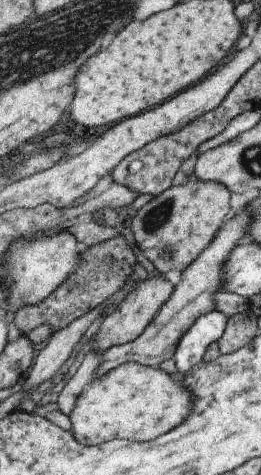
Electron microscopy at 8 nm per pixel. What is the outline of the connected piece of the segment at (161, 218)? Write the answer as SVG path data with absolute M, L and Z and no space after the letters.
M197 179L182 185L172 185L133 216L129 238L136 242L155 270L175 278L210 246L230 208L230 191L220 182Z

